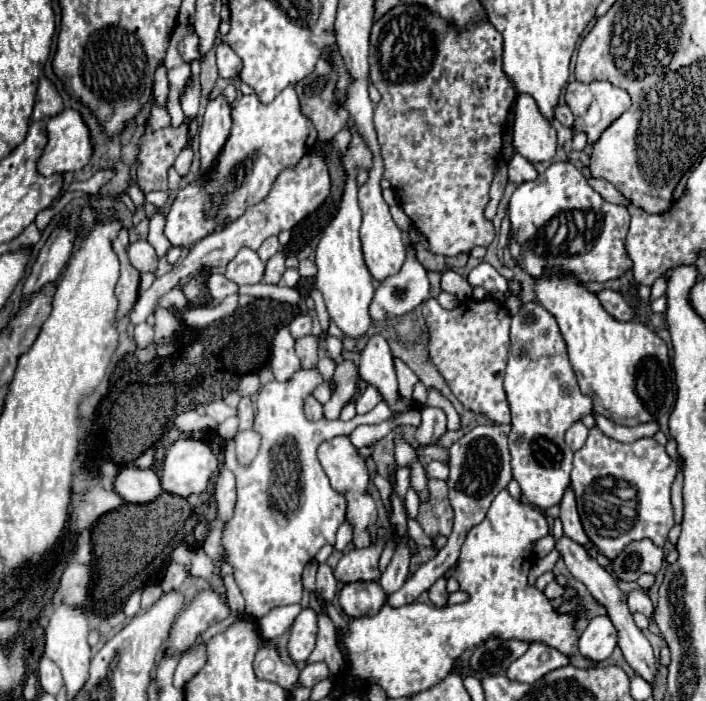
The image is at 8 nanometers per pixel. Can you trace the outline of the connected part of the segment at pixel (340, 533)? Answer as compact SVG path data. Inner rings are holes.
M341 524L337 530L337 540L335 540L335 550L345 550L345 546L351 542L353 536L353 528L349 528L349 524Z

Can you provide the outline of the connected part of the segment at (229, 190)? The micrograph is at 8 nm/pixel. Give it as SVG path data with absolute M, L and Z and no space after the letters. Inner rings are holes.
M289 84L269 104L259 102L257 94L241 96L241 100L233 104L231 118L231 136L221 152L221 160L217 162L211 180L197 180L179 190L179 196L167 214L165 236L173 246L187 248L211 232L221 230L223 222L237 220L249 206L261 202L269 194L269 188L281 168L291 168L297 160L301 160L301 156L305 156L307 138L309 144L315 144L317 140L313 122L301 112L295 84Z

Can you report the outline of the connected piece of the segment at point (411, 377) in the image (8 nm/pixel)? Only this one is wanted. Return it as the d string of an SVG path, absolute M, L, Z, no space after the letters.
M395 360L395 368L397 368L397 380L399 380L399 392L401 392L401 396L403 398L411 398L413 388L417 384L417 376L401 360Z

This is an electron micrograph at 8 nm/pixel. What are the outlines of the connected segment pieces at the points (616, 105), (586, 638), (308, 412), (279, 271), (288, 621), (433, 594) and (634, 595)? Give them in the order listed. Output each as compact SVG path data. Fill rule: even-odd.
M569 82L565 88L565 102L569 104L573 116L575 116L575 132L585 132L589 144L595 144L599 140L599 136L623 114L631 108L631 98L625 90L609 84L609 82L591 82L591 84L583 84L583 82Z
M595 616L581 634L577 648L587 662L603 662L611 656L615 644L617 644L617 636L609 616Z
M309 396L305 400L305 416L309 420L321 420L323 418L323 406L313 396Z
M277 252L277 254L271 256L269 262L267 262L263 282L265 282L265 284L277 284L277 280L281 280L283 272L285 272L285 254L283 254L283 252Z
M291 604L291 606L281 606L281 608L273 608L267 616L259 618L259 634L263 638L275 638L281 636L297 618L297 614L301 612L299 604Z
M441 578L441 580L437 580L429 590L427 590L427 594L429 594L429 600L435 604L435 606L445 606L445 602L447 602L447 590L445 590L445 578Z
M631 590L627 596L627 604L631 612L641 612L647 618L653 618L653 606L651 606L651 598L647 596L645 590Z

